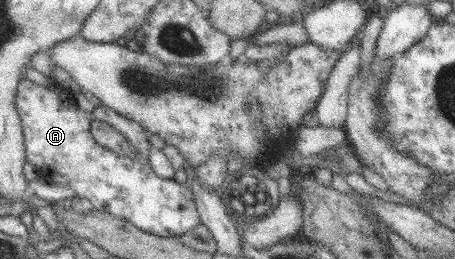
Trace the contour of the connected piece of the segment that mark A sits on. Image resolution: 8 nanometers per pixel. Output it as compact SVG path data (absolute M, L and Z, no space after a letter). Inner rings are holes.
M24 77L18 87L16 106L24 121L24 136L26 139L27 162L37 170L38 176L43 177L48 183L61 183L68 185L75 191L75 195L85 197L91 201L98 210L112 213L119 218L134 223L139 229L161 237L181 237L186 231L201 225L200 211L196 202L195 192L190 185L178 183L174 179L159 177L152 168L150 153L152 150L151 135L146 129L133 119L119 115L118 111L110 107L99 105L91 112L79 109L77 98L70 90L60 90L51 86L42 86L33 80ZM93 121L105 121L123 134L135 147L135 156L123 156L103 147L91 135Z

